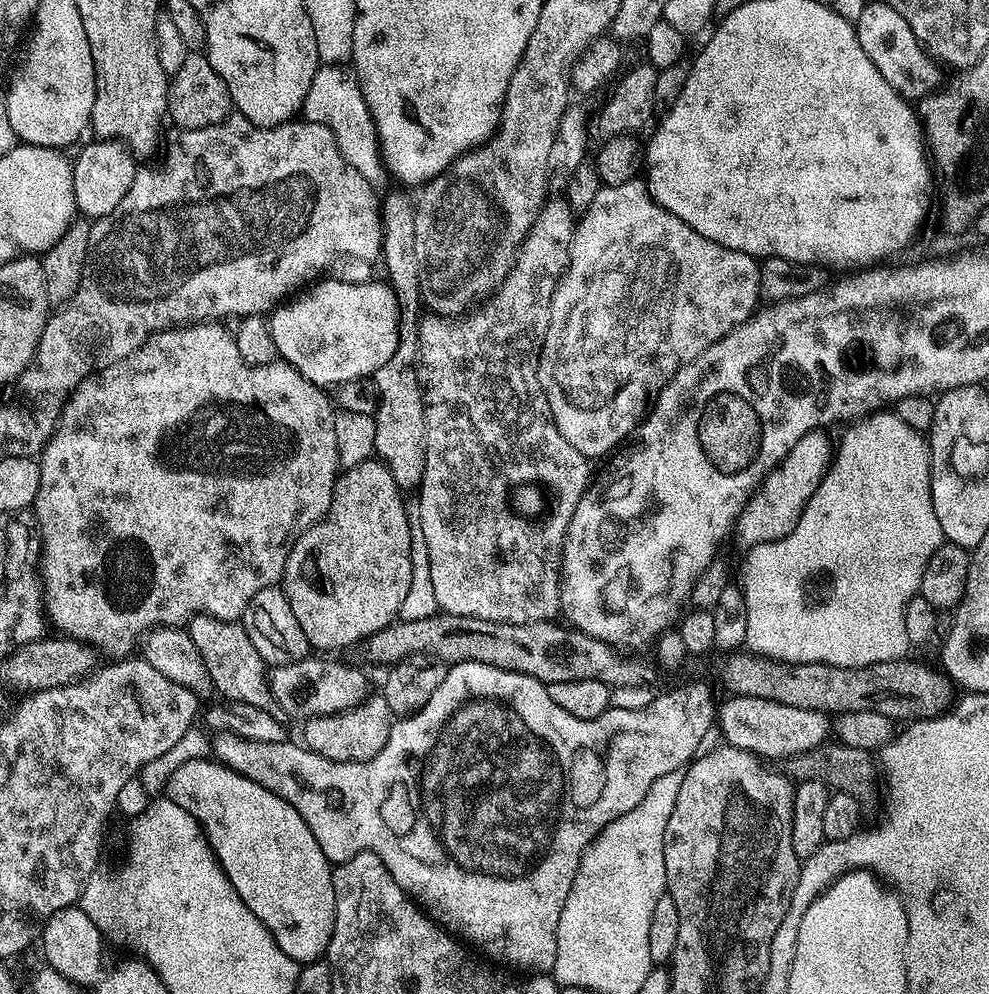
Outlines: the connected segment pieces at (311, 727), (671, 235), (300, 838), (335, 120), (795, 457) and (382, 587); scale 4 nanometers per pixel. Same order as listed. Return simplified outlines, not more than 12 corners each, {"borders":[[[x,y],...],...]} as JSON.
{"borders":[[[383,695],[309,716],[302,743],[339,764],[374,758],[393,723]],[[640,178],[575,221],[538,382],[607,457],[762,300]],[[215,759],[166,796],[297,962],[328,951],[330,865],[302,814]],[[347,67],[316,69],[302,116],[329,128],[373,186],[386,175],[376,123]],[[808,432],[740,512],[746,544],[793,532],[832,461]],[[337,479],[282,587],[313,649],[387,628],[412,592],[402,490]]]}

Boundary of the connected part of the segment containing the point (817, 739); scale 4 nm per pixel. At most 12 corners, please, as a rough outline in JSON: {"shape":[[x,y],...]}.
{"shape":[[732,696],[718,732],[757,758],[787,761],[829,739],[829,717]]}

